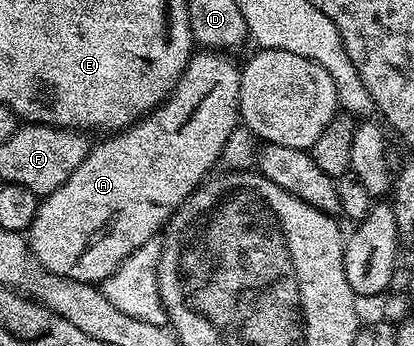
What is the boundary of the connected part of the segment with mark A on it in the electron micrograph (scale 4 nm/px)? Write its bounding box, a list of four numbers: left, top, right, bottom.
[29,51,241,283]

